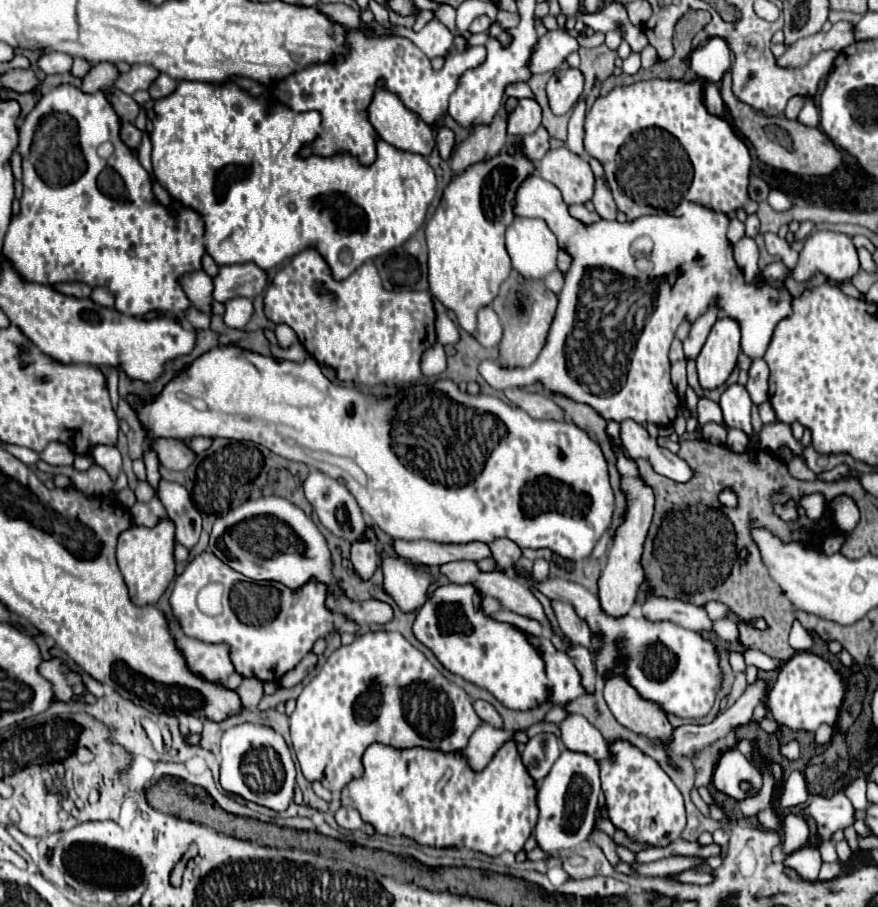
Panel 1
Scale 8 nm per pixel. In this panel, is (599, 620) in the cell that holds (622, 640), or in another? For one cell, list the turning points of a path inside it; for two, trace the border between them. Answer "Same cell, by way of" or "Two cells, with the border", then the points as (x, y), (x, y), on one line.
Same cell, by way of (612, 631)

